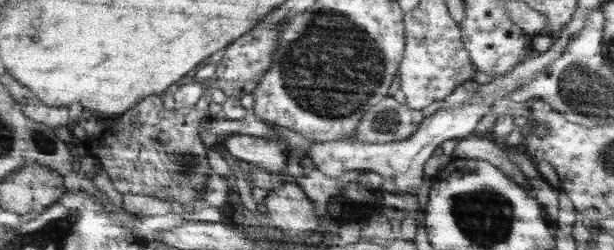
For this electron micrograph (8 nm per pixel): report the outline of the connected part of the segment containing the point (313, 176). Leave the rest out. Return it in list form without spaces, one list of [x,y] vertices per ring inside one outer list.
[[[311,170],[311,172],[304,176],[297,176],[295,183],[299,185],[305,196],[313,202],[313,210],[320,217],[326,217],[326,205],[333,194],[341,194],[341,189],[345,183],[357,182],[361,170],[347,171],[339,177],[327,177],[317,170]]]

